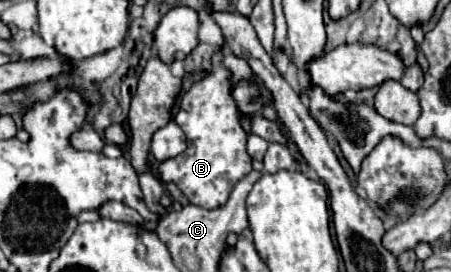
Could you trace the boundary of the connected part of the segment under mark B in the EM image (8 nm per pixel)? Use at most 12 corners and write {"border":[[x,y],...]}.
{"border":[[221,65],[193,83],[175,123],[187,149],[159,163],[193,205],[225,205],[251,171]]}

